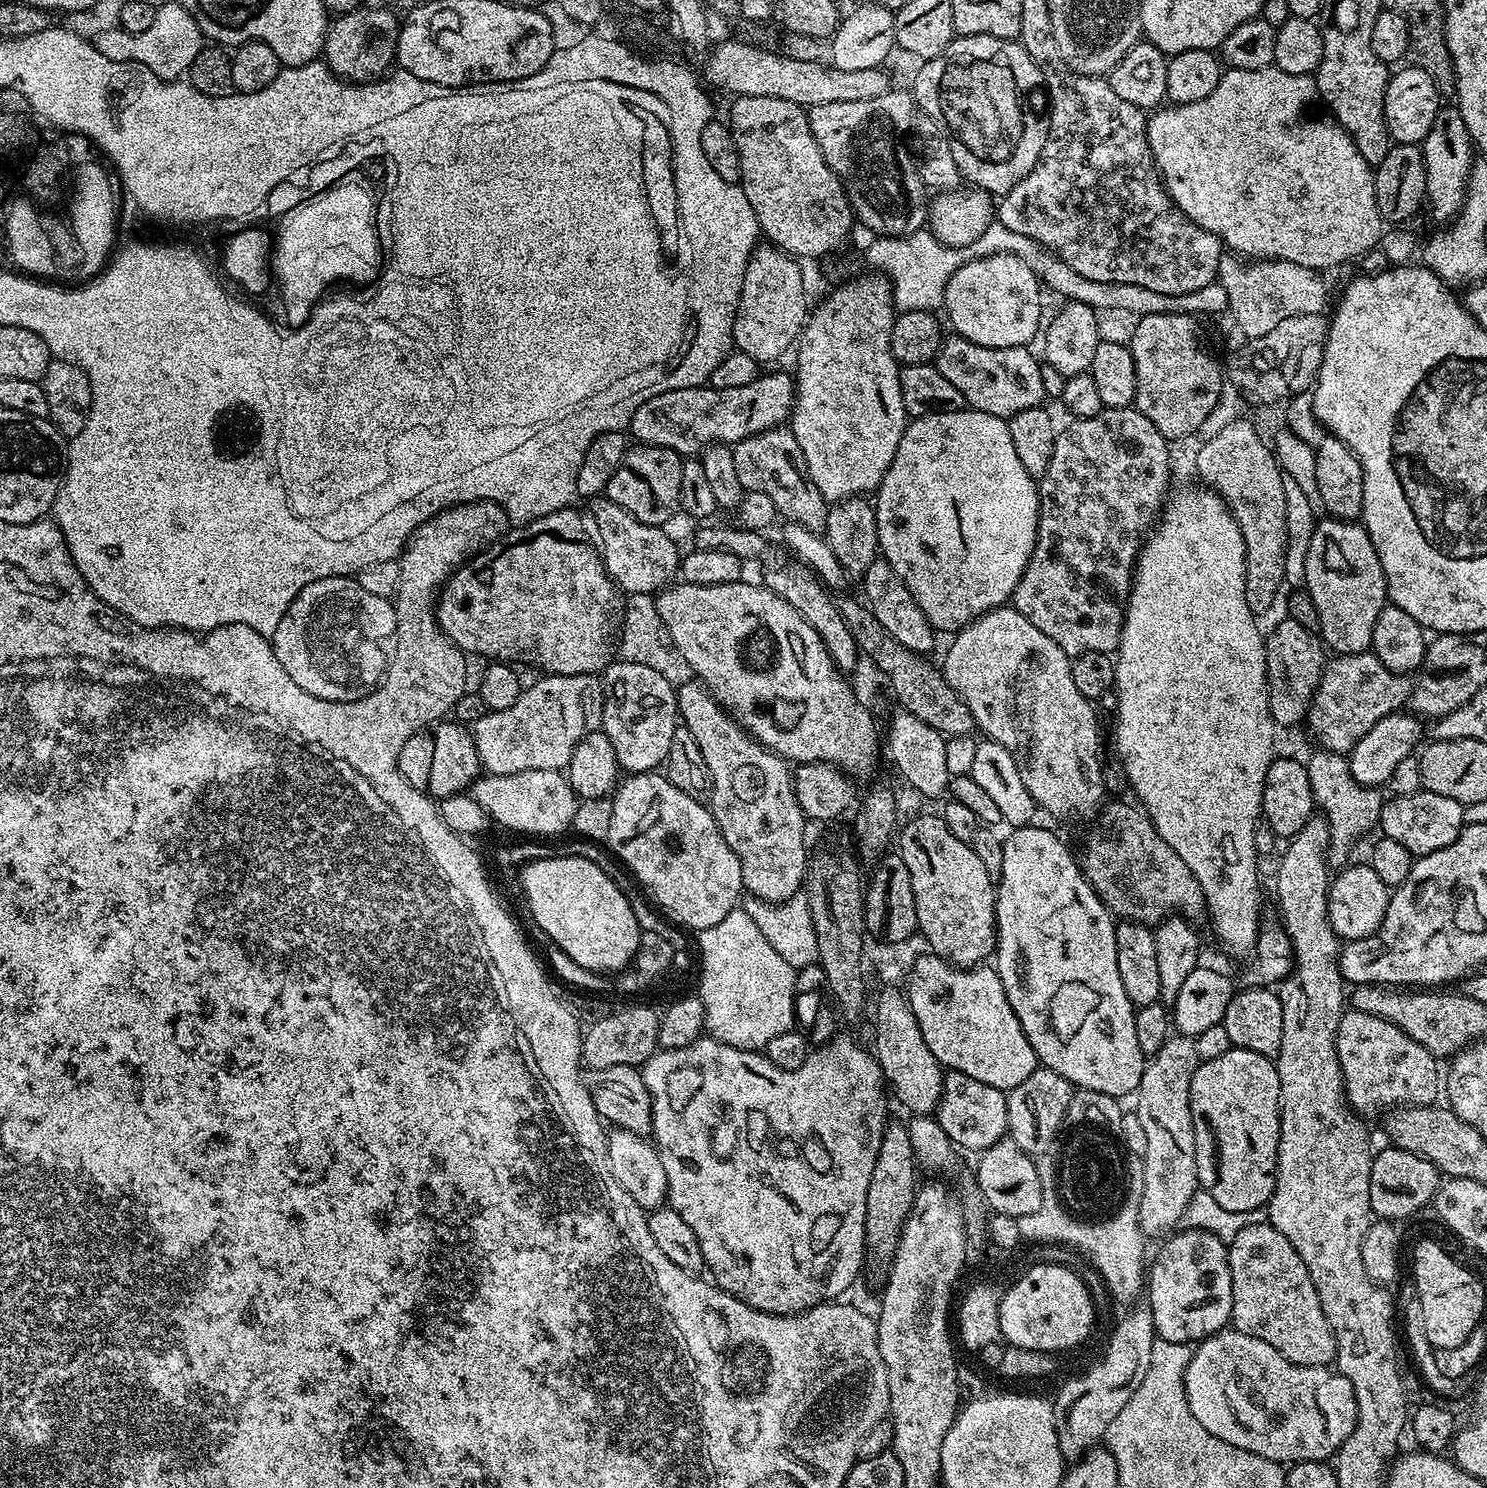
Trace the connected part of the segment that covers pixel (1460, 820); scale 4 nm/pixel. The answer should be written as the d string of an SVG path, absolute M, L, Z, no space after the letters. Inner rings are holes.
M1419 791L1409 796L1392 796L1383 801L1378 815L1379 831L1385 836L1394 838L1394 842L1402 842L1413 857L1419 858L1434 850L1442 850L1450 846L1458 838L1464 827L1465 805L1454 802L1454 798L1442 798L1442 794Z

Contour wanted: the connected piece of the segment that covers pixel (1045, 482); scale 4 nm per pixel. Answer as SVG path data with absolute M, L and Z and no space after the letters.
M1135 406L1103 408L1102 411L1090 418L1073 419L1071 423L1072 425L1065 432L1063 429L1057 435L1054 454L1050 458L1050 466L1046 470L1046 474L1039 477L1038 480L1040 517L1036 527L1036 545L1032 551L1030 562L1016 587L1014 607L1023 616L1030 618L1030 622L1034 622L1034 626L1038 626L1038 630L1042 630L1042 634L1046 634L1046 638L1054 638L1054 642L1058 642L1058 646L1068 657L1075 658L1078 654L1086 654L1087 652L1112 654L1120 645L1120 631L1124 625L1124 606L1128 598L1128 590L1132 586L1132 574L1142 543L1142 533L1145 531L1144 516L1148 520L1152 518L1154 520L1161 513L1166 503L1166 497L1169 495L1168 479L1172 476L1172 460L1168 457L1169 441L1165 440L1163 434L1156 429L1154 422L1150 422L1150 418L1146 418Z

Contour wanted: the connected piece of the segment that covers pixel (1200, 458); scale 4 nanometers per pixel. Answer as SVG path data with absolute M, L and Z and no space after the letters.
M1232 418L1224 424L1196 452L1196 472L1207 487L1220 493L1228 504L1232 517L1242 530L1246 548L1246 602L1253 614L1268 612L1276 600L1280 588L1285 587L1284 559L1287 548L1286 495L1282 486L1283 472L1273 449L1256 433L1256 428L1247 418Z

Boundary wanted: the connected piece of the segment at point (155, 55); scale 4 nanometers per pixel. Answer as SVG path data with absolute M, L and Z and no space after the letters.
M178 2L160 4L154 22L140 34L130 34L125 28L113 26L94 36L96 49L114 62L141 64L151 70L159 80L176 82L187 73L188 67L206 47L206 37L198 22Z

